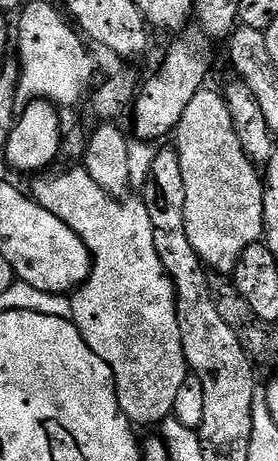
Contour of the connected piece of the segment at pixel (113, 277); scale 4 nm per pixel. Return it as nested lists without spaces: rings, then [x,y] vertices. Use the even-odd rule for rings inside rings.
[[[70,166],[67,172],[58,172],[47,180],[34,184],[33,199],[44,210],[56,214],[68,230],[72,230],[88,246],[90,251],[90,277],[78,285],[70,296],[74,315],[73,323],[80,330],[84,342],[96,354],[104,358],[114,375],[118,387],[120,410],[130,419],[131,425],[158,424],[170,420],[176,406],[176,394],[184,375],[182,339],[178,321],[176,284],[156,252],[156,238],[152,230],[152,218],[148,218],[145,199],[130,200],[110,196],[86,173],[85,167]]]

